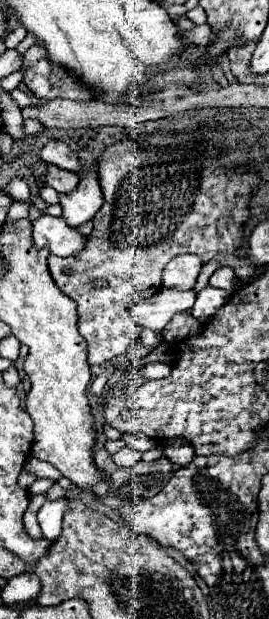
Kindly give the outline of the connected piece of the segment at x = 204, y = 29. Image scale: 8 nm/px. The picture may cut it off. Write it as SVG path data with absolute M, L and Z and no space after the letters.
M201 24L201 26L195 26L195 28L191 28L191 30L187 30L187 32L179 32L179 34L181 34L183 42L185 42L185 48L187 48L189 44L209 46L209 44L213 44L213 40L215 40L215 32L211 30L209 24Z

